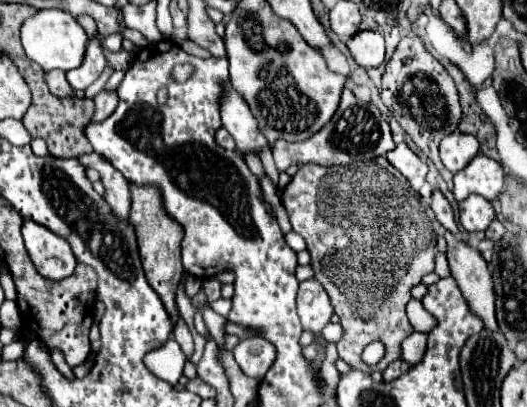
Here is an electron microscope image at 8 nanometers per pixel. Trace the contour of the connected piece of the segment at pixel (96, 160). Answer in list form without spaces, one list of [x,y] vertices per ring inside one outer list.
[[[83,154],[79,156],[81,164],[87,168],[95,168],[101,174],[101,182],[105,186],[105,200],[111,206],[113,214],[117,220],[127,220],[129,216],[129,206],[131,206],[131,194],[129,194],[129,182],[121,178],[119,170],[113,170],[105,158],[99,154]]]

